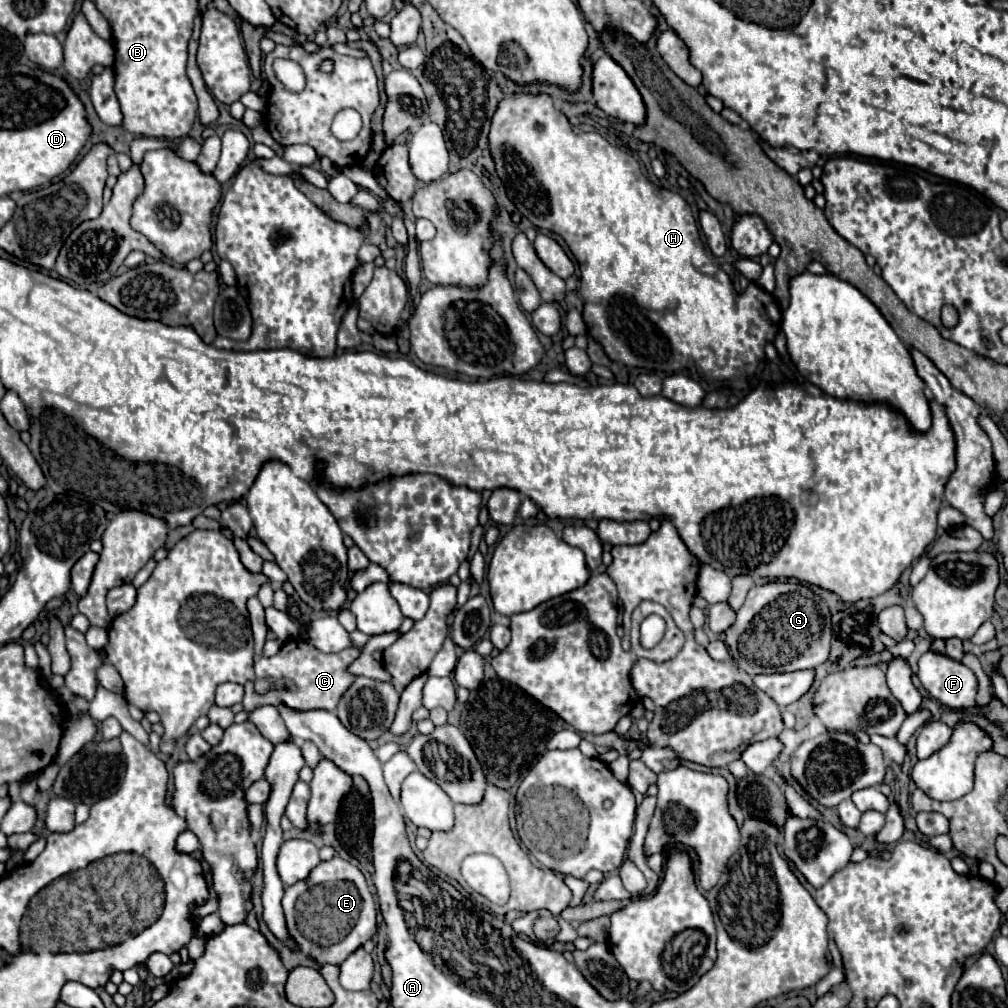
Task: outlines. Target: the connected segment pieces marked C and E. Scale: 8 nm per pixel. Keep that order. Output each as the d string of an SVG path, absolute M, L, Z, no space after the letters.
M294 639L282 645L282 649L272 655L272 657L258 657L254 663L256 669L256 679L262 677L290 677L292 681L296 681L296 685L300 685L298 691L270 691L266 695L256 695L254 693L254 683L248 681L244 683L244 711L252 713L252 709L264 707L264 705L288 705L290 709L296 711L308 711L308 709L326 709L326 711L334 711L340 697L348 691L348 687L352 685L352 681L356 679L350 671L348 665L352 661L356 661L360 657L360 649L350 647L344 649L340 653L322 653L316 647L308 645L304 639Z
M332 857L330 861L322 861L310 875L308 879L294 883L286 887L282 907L286 913L286 927L300 949L300 953L312 961L318 961L320 965L330 963L330 965L340 965L350 953L354 953L358 947L362 947L372 935L376 933L376 905L372 899L372 893L368 891L366 879L360 873L358 867L350 865L348 861L340 857Z

